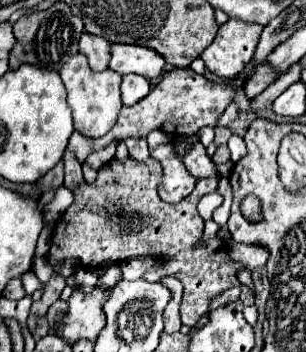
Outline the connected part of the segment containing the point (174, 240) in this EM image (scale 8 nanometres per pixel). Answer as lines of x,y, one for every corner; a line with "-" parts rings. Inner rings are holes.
67,151
65,153
65,185
73,191
75,201
63,213
53,229
49,261
59,263
61,259
79,259
83,267
99,267
103,261
123,261
137,255
151,255
167,259
165,267
147,271
143,279
159,281
163,275
175,275
183,283
183,301
181,301
181,321
187,327
197,325
197,321
209,313
211,299
221,295
225,289
239,285
235,273
243,267
237,261
231,261
227,251
229,245
215,239
203,243
203,219
199,217
197,203
203,195
217,189
215,177
199,179
191,195
175,205
165,203
157,189
163,177
161,165
155,159
147,163
137,163
135,159
117,161
111,159
97,171
95,183
85,183
79,161

